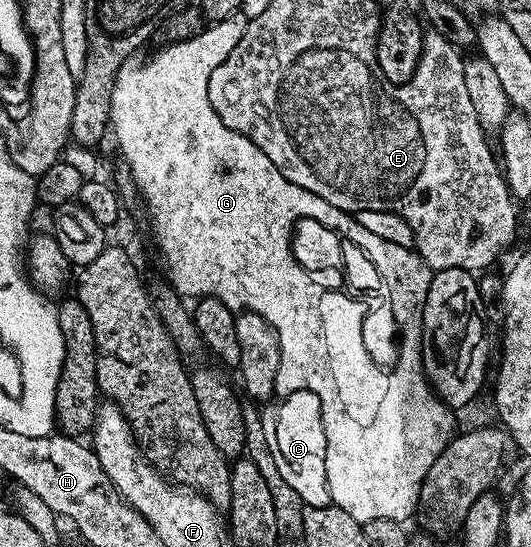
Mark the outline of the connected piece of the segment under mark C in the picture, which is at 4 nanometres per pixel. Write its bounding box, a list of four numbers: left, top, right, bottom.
[260,389,330,506]

